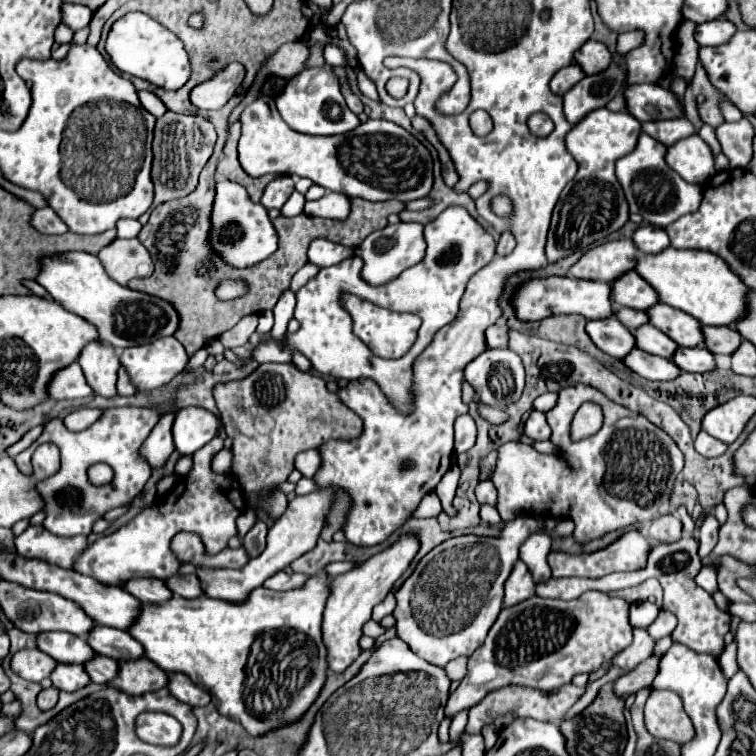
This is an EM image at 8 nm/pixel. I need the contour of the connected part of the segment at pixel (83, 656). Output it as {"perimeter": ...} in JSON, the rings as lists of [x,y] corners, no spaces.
{"perimeter":[[[65,632],[37,634],[37,648],[63,664],[83,664],[95,656],[91,646],[83,638]]]}

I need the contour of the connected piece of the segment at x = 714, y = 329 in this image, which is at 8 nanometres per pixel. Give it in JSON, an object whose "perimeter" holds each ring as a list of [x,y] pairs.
{"perimeter":[[[703,326],[703,338],[707,350],[727,356],[731,356],[743,340],[741,334],[729,326]]]}

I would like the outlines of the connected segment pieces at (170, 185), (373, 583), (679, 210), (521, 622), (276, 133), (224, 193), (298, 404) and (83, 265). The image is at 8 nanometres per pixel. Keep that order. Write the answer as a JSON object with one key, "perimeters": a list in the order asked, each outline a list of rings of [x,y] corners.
{"perimeters":[[[[165,112],[161,118],[157,118],[155,138],[153,138],[153,170],[151,170],[155,198],[153,198],[153,206],[139,218],[141,224],[147,224],[149,214],[155,206],[159,206],[167,200],[173,200],[173,198],[187,196],[197,188],[199,172],[207,164],[207,160],[213,152],[215,140],[217,140],[217,134],[215,134],[213,124],[201,116]]],[[[401,536],[399,542],[375,554],[367,562],[359,564],[359,568],[333,578],[333,594],[329,596],[325,604],[323,626],[321,626],[325,648],[329,650],[329,670],[331,672],[343,672],[361,654],[359,638],[361,638],[363,624],[371,618],[373,606],[379,604],[391,592],[397,578],[407,570],[417,548],[419,548],[419,542],[415,536]]],[[[641,134],[635,150],[615,162],[615,176],[629,202],[629,210],[641,214],[645,222],[655,224],[659,228],[667,228],[677,218],[697,210],[703,198],[701,186],[687,184],[681,176],[677,176],[677,172],[667,166],[665,152],[667,148],[661,142],[653,140],[647,134]]],[[[595,590],[569,602],[533,596],[517,606],[503,606],[485,644],[471,654],[467,676],[449,696],[445,714],[453,718],[459,710],[475,706],[491,690],[507,684],[533,686],[551,692],[561,684],[571,682],[575,674],[595,672],[609,662],[631,644],[631,630],[627,602]]],[[[261,96],[257,98],[251,106],[247,106],[239,114],[241,122],[241,138],[239,138],[239,162],[243,170],[257,178],[263,174],[291,174],[291,176],[301,176],[313,180],[313,184],[323,186],[325,190],[331,192],[343,192],[351,198],[365,198],[365,200],[417,200],[425,198],[433,186],[433,160],[429,150],[413,138],[405,128],[387,122],[387,120],[365,120],[359,124],[355,130],[339,136],[309,136],[291,130],[279,116],[273,98],[271,96]]],[[[221,180],[215,186],[209,246],[217,252],[217,256],[225,264],[229,264],[233,268],[255,266],[277,250],[277,232],[267,216],[267,208],[257,202],[251,202],[245,188],[237,182]]],[[[259,364],[257,370],[243,380],[213,386],[213,398],[217,402],[225,432],[233,438],[233,474],[247,494],[285,482],[293,472],[293,460],[299,452],[317,448],[327,440],[357,438],[363,426],[361,418],[345,408],[337,394],[325,388],[325,380],[321,376],[305,374],[295,364]]],[[[63,252],[45,256],[41,258],[41,272],[37,282],[51,294],[53,300],[91,322],[97,328],[99,338],[115,348],[141,346],[161,336],[175,334],[179,324],[179,316],[169,302],[143,292],[133,292],[127,286],[111,280],[97,254]]]]}

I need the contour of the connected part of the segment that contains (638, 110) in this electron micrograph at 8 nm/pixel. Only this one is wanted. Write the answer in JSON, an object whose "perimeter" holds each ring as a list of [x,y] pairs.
{"perimeter":[[[637,84],[627,86],[623,92],[627,112],[635,116],[639,122],[649,120],[667,120],[667,118],[681,118],[683,108],[677,98],[661,88],[659,84]]]}

